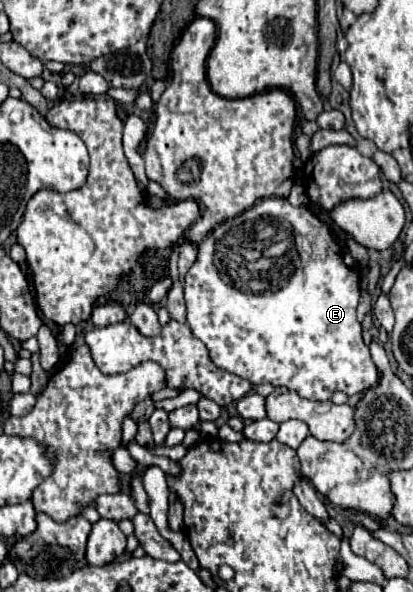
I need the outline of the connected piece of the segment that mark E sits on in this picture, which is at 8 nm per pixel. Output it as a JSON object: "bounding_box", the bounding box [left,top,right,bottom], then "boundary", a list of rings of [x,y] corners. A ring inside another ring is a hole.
{"bounding_box":[184,198,380,400],"boundary":[[[266,198],[262,202],[268,202],[268,208],[264,212],[258,202],[258,214],[286,218],[286,222],[294,222],[294,230],[302,230],[302,234],[306,234],[302,274],[298,274],[286,290],[278,290],[278,294],[242,294],[242,290],[234,290],[234,286],[226,286],[226,282],[218,278],[218,270],[214,270],[214,246],[218,246],[218,238],[222,238],[222,234],[218,234],[218,230],[210,232],[208,238],[200,242],[198,258],[184,278],[188,326],[192,328],[192,334],[206,344],[210,358],[218,368],[246,378],[252,384],[286,386],[308,400],[330,400],[334,392],[352,396],[370,388],[378,382],[380,370],[370,358],[368,346],[362,340],[362,326],[356,318],[360,300],[360,274],[357,269],[360,268],[346,250],[340,250],[330,234],[330,228],[310,210],[304,206],[294,208],[286,198]]]}

